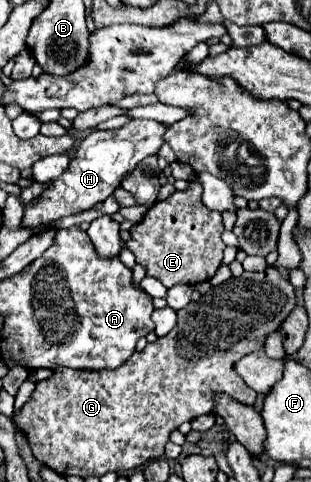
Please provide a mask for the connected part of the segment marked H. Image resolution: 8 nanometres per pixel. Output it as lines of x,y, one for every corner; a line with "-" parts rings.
132,119
124,127
108,129
108,131
92,131
86,135
74,151
70,159
70,167
58,177
46,183
46,189
24,205
22,215
22,229
30,229
32,235
40,235
46,229
54,227
60,219
68,215
76,215
82,211
92,209
98,203
104,203
122,183
122,179
134,171
134,167
150,157
156,155
158,149
164,145
164,131
168,125
148,119

